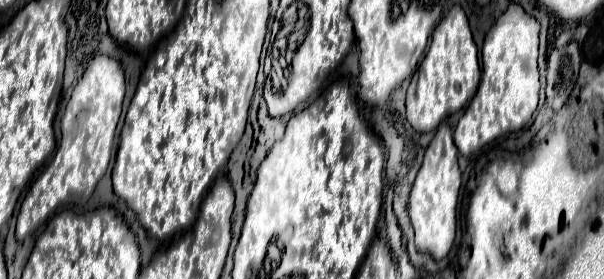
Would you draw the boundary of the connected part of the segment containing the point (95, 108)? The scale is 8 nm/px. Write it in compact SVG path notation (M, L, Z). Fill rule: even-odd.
M98 55L90 61L84 75L76 83L72 97L68 101L66 113L62 117L60 147L48 161L44 173L32 183L30 191L26 193L22 201L18 223L16 223L18 241L34 233L56 211L56 207L66 201L74 173L88 173L88 195L94 191L98 179L106 173L108 163L110 163L112 141L114 141L116 125L120 119L120 111L122 111L124 89L126 89L124 87L124 67L120 61L108 55Z

